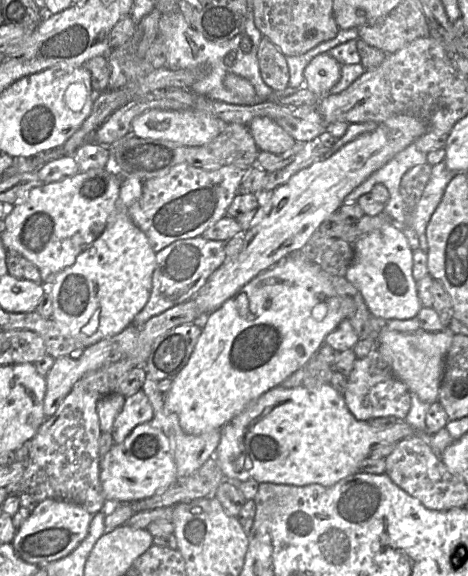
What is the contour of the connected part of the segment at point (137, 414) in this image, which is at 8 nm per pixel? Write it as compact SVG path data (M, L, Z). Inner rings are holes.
M142 390L126 397L124 406L116 416L111 431L115 444L122 443L137 425L149 423L152 418L152 405Z

